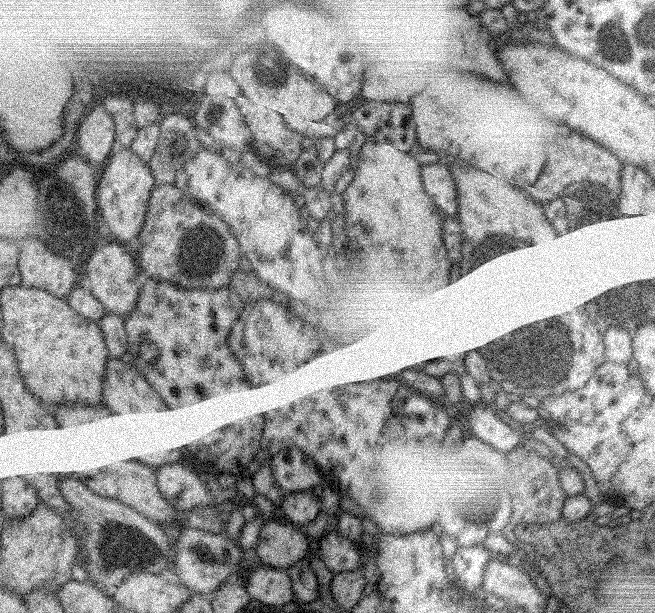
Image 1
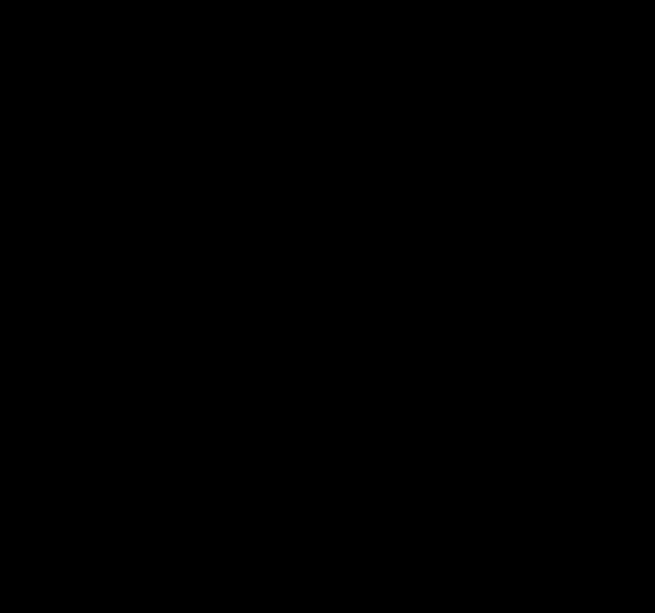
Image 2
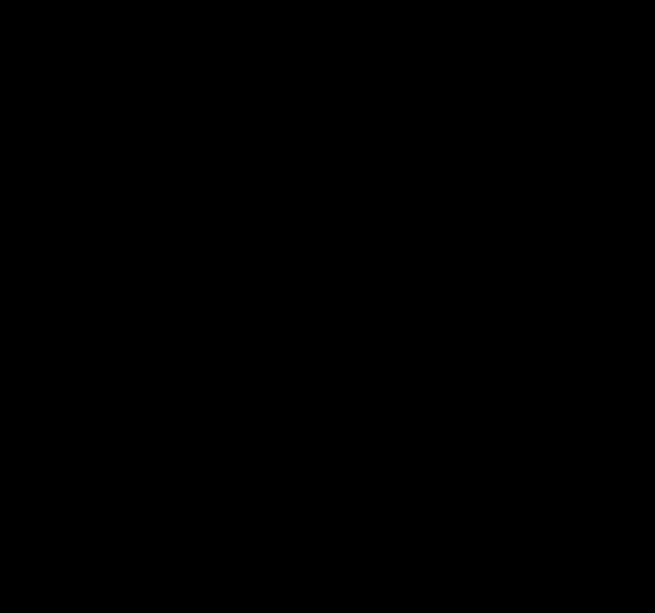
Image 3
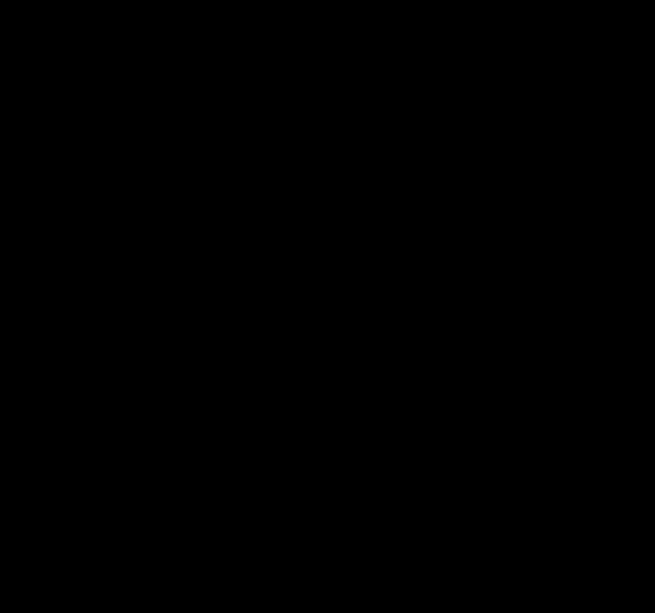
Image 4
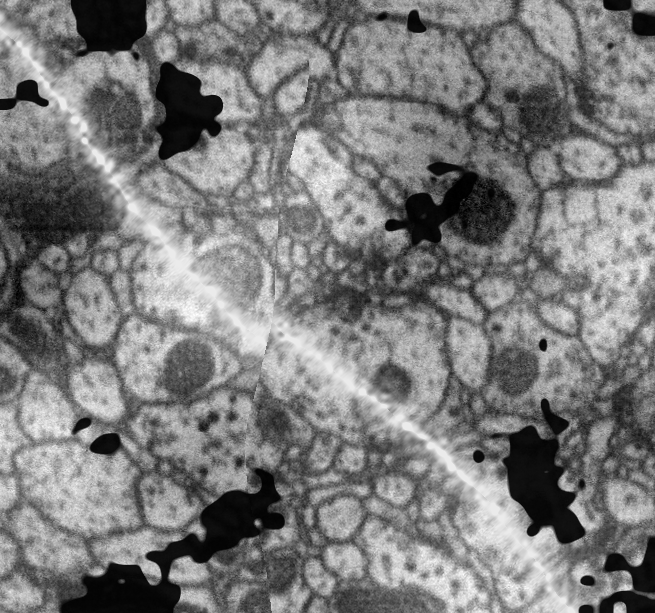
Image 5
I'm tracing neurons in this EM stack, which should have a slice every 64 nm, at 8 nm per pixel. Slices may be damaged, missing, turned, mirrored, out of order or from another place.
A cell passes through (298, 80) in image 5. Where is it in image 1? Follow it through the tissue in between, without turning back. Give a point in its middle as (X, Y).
(392, 81)

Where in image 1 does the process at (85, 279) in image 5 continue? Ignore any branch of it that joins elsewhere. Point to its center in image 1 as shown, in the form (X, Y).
(126, 186)

